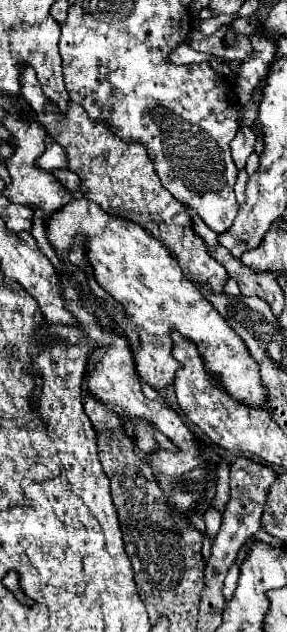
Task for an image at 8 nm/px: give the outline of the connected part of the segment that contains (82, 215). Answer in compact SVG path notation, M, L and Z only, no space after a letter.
M87 198L71 200L67 206L53 212L47 220L47 240L61 260L67 260L67 254L71 252L77 236L83 236L85 240L85 256L93 266L97 284L127 312L123 314L111 306L105 306L105 310L113 314L129 338L137 372L147 384L151 384L155 390L171 384L175 376L173 372L179 370L179 362L171 356L173 344L169 334L171 330L179 330L185 338L197 344L207 372L217 372L223 388L233 394L233 398L245 402L247 406L265 406L259 368L247 354L243 340L233 332L223 316L219 316L219 312L201 294L201 290L185 276L163 242L127 218L109 216Z

